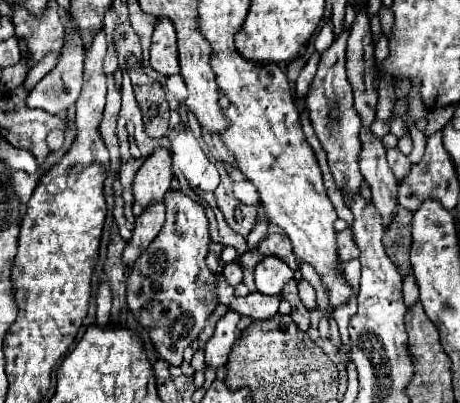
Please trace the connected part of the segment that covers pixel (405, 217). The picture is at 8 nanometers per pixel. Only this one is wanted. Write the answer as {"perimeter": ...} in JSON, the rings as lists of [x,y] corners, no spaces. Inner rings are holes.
{"perimeter":[[[398,205],[396,215],[384,227],[382,243],[384,243],[384,251],[386,251],[388,259],[396,265],[396,269],[402,277],[408,277],[412,273],[412,265],[410,265],[412,235],[410,235],[410,229],[412,229],[412,211]]]}

